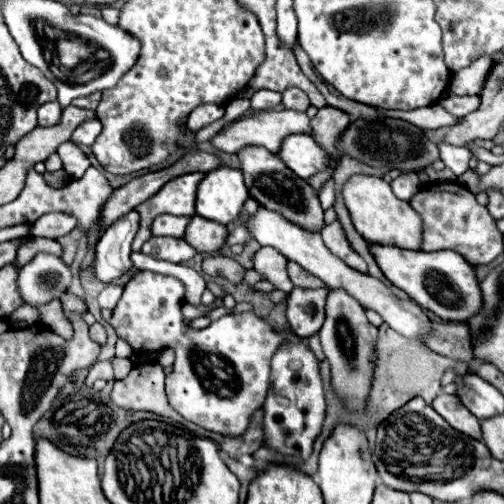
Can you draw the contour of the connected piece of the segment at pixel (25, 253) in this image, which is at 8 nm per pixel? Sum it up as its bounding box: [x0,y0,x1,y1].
[16,237,62,267]

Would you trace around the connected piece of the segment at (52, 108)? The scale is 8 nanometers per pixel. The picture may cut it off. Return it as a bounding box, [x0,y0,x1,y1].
[38,101,62,127]

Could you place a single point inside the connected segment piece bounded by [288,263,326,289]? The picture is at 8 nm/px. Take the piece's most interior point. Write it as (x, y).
(300, 278)

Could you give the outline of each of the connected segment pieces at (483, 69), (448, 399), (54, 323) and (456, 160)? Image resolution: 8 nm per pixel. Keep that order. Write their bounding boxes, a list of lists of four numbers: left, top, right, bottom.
[[452,57,496,95],[432,393,482,439],[38,299,72,339],[438,145,472,175]]

